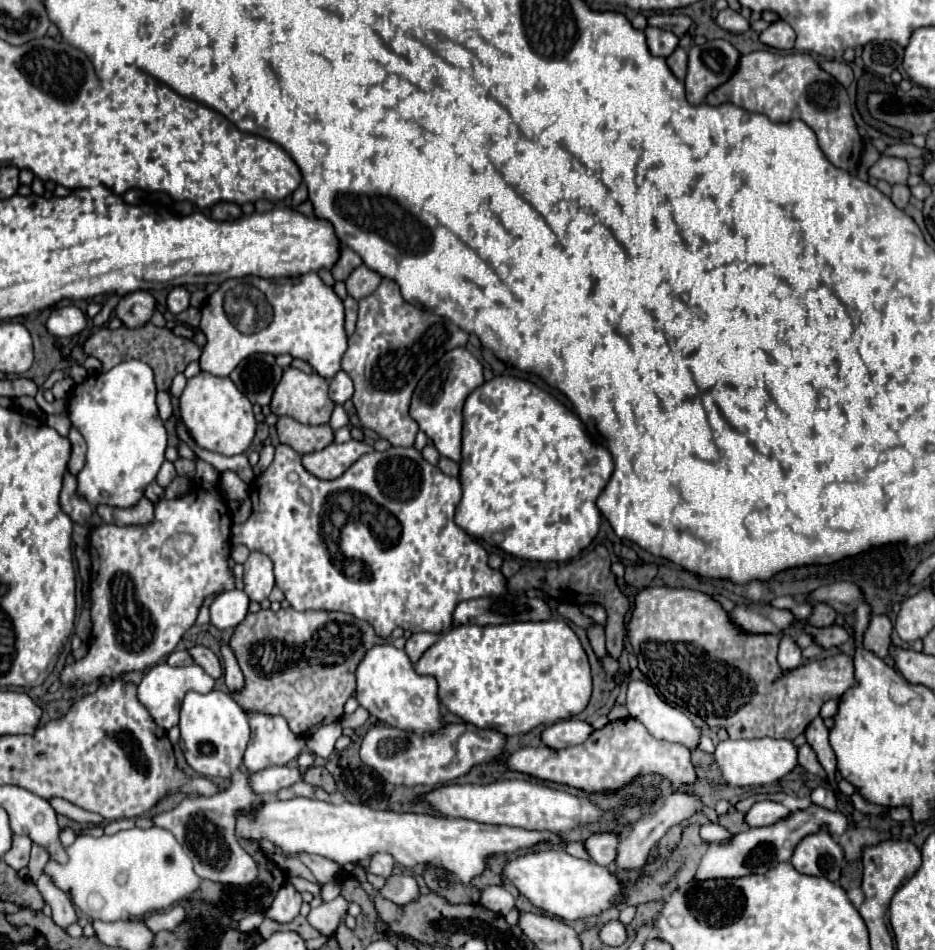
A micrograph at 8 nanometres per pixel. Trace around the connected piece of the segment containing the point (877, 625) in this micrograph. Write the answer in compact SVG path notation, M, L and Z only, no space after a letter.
M872 616L870 626L864 634L862 646L866 650L870 650L872 654L876 654L878 658L886 658L888 656L888 648L890 648L890 632L892 632L892 624L888 616Z

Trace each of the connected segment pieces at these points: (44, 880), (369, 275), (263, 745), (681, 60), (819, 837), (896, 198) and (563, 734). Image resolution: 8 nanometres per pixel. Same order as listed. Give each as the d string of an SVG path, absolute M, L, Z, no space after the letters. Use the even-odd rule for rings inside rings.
M40 876L38 882L36 882L38 890L42 892L46 904L52 906L52 920L60 926L60 928L68 928L70 924L74 924L78 918L76 918L76 910L74 910L74 904L72 900L60 890L56 888L48 876Z
M358 266L346 280L346 290L354 300L360 300L364 296L368 296L370 292L374 292L374 288L378 288L378 284L382 282L382 276L372 272L366 266Z
M248 714L250 720L250 742L244 754L244 766L252 772L274 764L288 764L304 748L302 736L296 736L282 716Z
M680 46L666 58L666 64L674 72L674 76L678 76L678 80L684 80L684 76L686 76L686 60L688 60L686 50Z
M826 832L810 834L794 850L792 864L802 874L822 876L830 882L838 882L844 864L844 850Z
M894 184L890 198L898 208L904 208L908 204L908 200L910 200L910 188L906 184Z
M570 718L570 720L562 720L562 722L548 726L540 734L540 738L548 748L560 750L560 748L570 748L570 746L582 744L590 736L590 732L592 732L592 728L588 722Z

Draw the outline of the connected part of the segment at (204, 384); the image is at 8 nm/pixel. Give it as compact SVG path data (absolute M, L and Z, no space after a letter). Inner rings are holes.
M200 372L198 376L188 380L180 396L180 416L188 434L200 448L218 452L222 456L244 454L252 444L256 430L250 400L246 400L246 396L238 392L230 378L220 378L208 372Z

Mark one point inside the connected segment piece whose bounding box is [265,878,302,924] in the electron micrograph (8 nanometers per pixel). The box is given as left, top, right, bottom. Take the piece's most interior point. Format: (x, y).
(286, 905)

